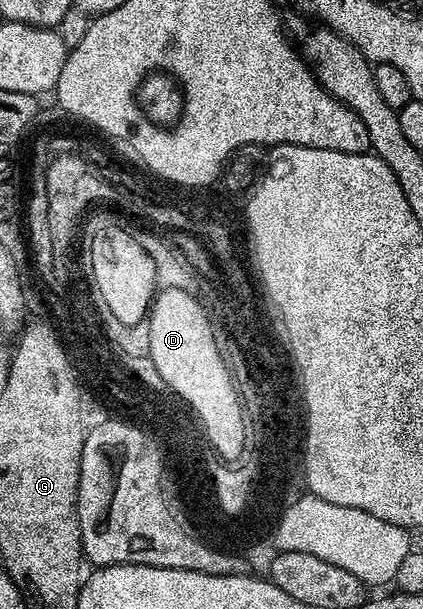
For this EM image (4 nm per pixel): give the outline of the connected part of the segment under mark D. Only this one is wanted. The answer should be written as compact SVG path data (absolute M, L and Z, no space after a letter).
M160 289L155 294L150 306L150 316L147 318L150 329L149 357L162 375L162 379L177 393L190 408L199 411L203 421L208 421L208 434L211 434L218 425L224 425L232 413L237 413L236 397L232 397L232 385L228 385L228 373L224 373L224 365L220 365L218 347L215 345L214 335L211 334L210 323L203 307L195 296L186 295L186 291L177 289Z

